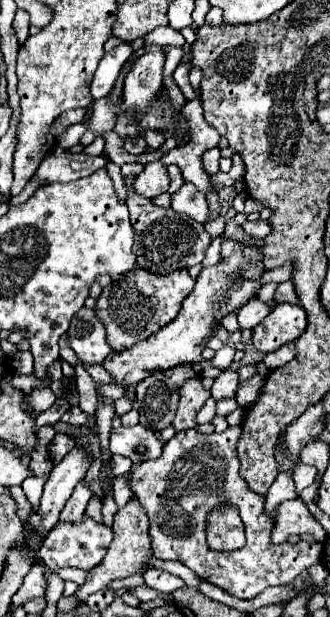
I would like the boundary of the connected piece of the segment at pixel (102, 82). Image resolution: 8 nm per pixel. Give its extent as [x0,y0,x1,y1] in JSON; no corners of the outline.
[91,43,131,99]

